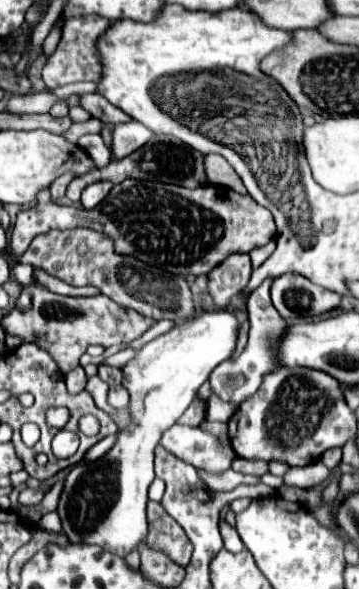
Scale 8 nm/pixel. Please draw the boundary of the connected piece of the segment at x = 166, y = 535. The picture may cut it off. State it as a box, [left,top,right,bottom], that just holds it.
[147,502,193,566]

